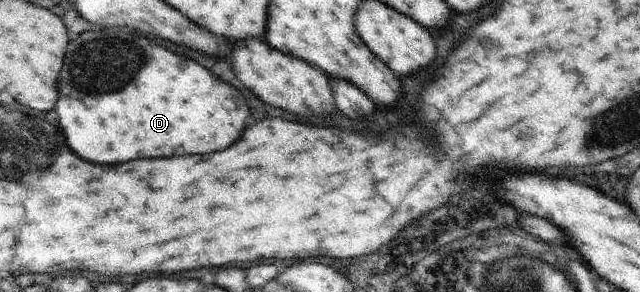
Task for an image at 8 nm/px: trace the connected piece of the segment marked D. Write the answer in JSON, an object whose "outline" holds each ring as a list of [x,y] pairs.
{"outline":[[[123,28],[84,31],[68,43],[54,111],[60,117],[58,121],[70,149],[78,157],[102,165],[224,151],[242,135],[244,121],[250,115],[242,93],[232,85],[220,81],[198,63],[158,47],[145,35],[140,37],[135,30]]]}

